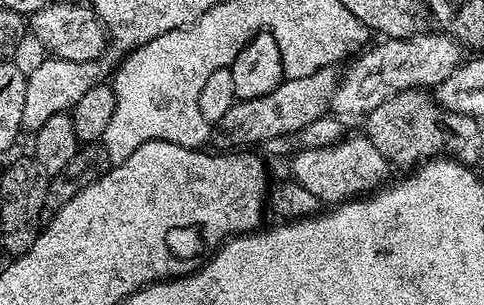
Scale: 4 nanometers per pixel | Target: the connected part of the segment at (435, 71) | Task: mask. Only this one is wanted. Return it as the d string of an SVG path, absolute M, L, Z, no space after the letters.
M428 30L420 36L399 40L382 38L377 42L379 44L371 43L365 51L351 59L348 64L350 69L341 73L332 105L335 113L351 112L352 115L361 117L376 110L380 102L409 88L433 89L444 82L448 74L458 69L464 60L462 45L438 30Z

